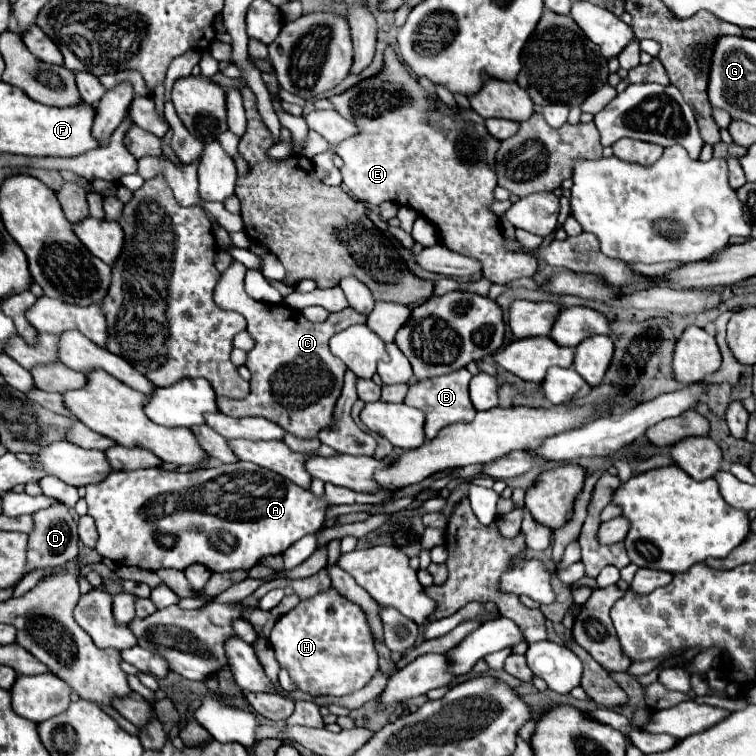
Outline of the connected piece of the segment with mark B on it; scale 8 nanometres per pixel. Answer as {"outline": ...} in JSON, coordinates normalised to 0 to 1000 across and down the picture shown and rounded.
{"outline":[[[607,488],[607,491],[594,493],[594,496],[573,499],[565,504],[552,504],[541,512],[536,533],[541,538],[552,538],[562,546],[562,578],[565,578],[565,583],[570,583],[586,565],[591,565],[597,560],[607,560],[607,557],[623,557],[628,552],[628,541],[623,536],[620,517],[618,517],[620,501],[623,501],[623,493],[618,488]]]}

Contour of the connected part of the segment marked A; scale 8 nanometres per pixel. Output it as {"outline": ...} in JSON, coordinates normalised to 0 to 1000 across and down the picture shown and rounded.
{"outline":[[[316,610],[308,615],[287,615],[276,620],[258,620],[250,626],[213,620],[144,623],[136,636],[120,639],[112,647],[112,663],[118,671],[115,679],[126,687],[131,702],[131,716],[126,724],[128,731],[134,737],[149,739],[157,747],[179,747],[194,755],[208,755],[213,750],[247,753],[255,745],[266,745],[280,757],[316,753],[329,755],[348,737],[369,734],[401,708],[417,705],[427,694],[433,668],[509,663],[509,657],[470,652],[439,639],[430,640],[430,655],[419,660],[411,649],[403,649],[396,642],[374,634],[372,628],[327,610]]]}

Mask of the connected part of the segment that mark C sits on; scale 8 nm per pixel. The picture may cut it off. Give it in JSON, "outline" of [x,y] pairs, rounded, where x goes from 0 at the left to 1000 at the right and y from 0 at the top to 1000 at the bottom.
{"outline":[[[308,345],[308,351],[292,361],[282,396],[292,409],[308,409],[327,422],[327,438],[337,451],[337,459],[327,464],[324,478],[324,485],[332,488],[332,520],[316,530],[290,525],[290,541],[306,552],[343,549],[372,562],[390,578],[414,581],[443,557],[440,541],[451,522],[454,496],[459,488],[454,478],[438,467],[435,448],[470,427],[483,427],[485,419],[459,406],[454,411],[435,414],[435,419],[425,427],[411,427],[393,409],[345,401],[329,393],[321,382],[324,358],[324,351]]]}

